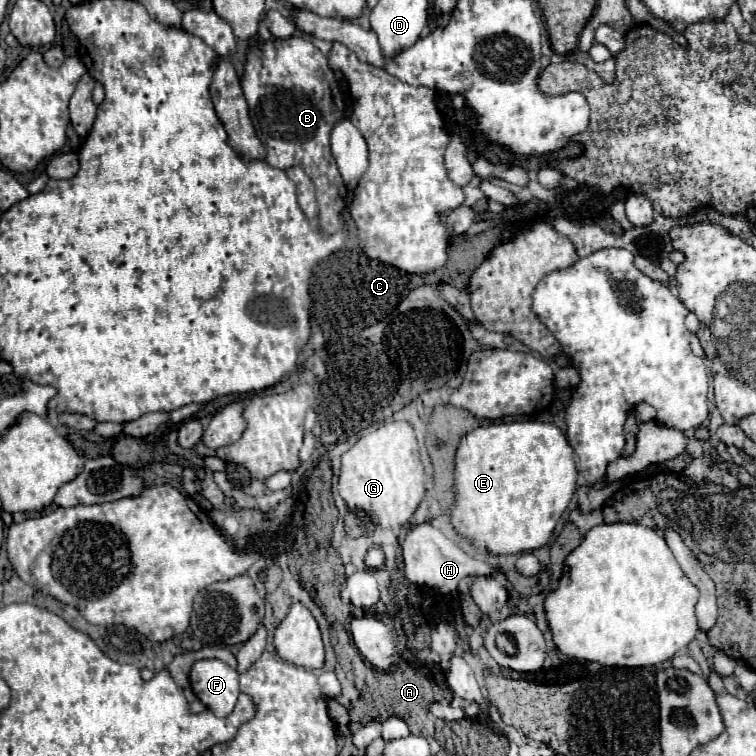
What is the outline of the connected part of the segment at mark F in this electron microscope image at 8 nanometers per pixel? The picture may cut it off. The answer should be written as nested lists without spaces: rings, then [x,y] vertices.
[[[218,659],[196,661],[190,669],[190,685],[196,697],[216,717],[230,715],[240,695],[236,669]]]

